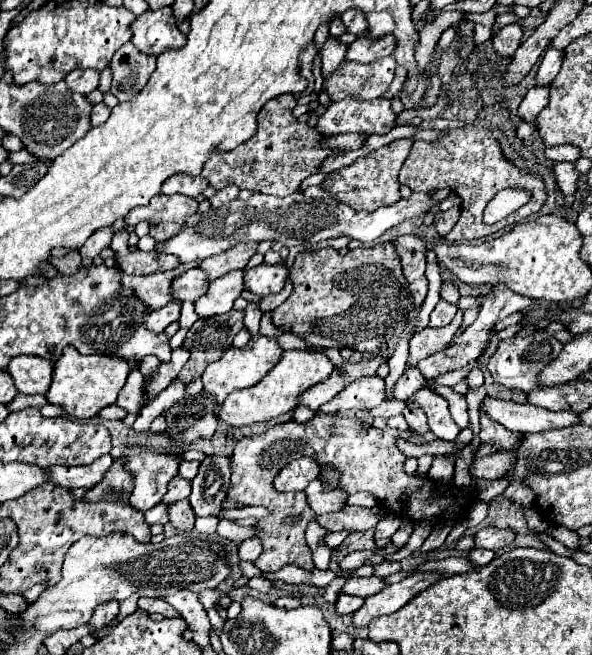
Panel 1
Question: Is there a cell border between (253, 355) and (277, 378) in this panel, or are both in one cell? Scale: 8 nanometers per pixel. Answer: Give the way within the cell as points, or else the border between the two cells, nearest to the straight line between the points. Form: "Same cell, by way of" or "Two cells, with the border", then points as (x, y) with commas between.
Two cells, with the border (218, 405), (221, 405), (233, 390), (251, 388), (251, 386), (258, 384), (269, 373), (269, 370), (272, 370), (281, 361), (284, 351)

